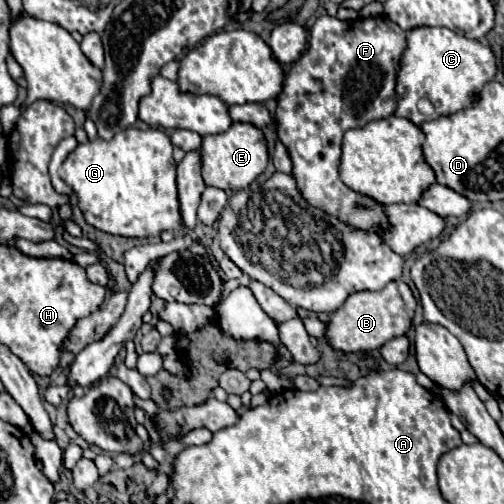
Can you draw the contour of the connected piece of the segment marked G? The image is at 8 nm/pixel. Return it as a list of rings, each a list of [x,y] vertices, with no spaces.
[[[126,128],[108,142],[98,138],[78,144],[62,164],[60,176],[78,194],[86,222],[102,232],[150,238],[182,226],[172,142],[162,130]]]

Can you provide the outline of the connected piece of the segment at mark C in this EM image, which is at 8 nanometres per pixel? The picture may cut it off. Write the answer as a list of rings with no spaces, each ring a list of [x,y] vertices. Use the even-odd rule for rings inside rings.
[[[414,28],[408,32],[408,46],[400,60],[400,72],[396,82],[398,110],[396,116],[408,118],[414,124],[438,116],[450,116],[464,108],[474,106],[476,96],[496,76],[496,56],[490,44],[480,40],[464,38],[448,28]],[[420,98],[428,98],[434,104],[434,114],[424,116],[418,112],[416,104]]]

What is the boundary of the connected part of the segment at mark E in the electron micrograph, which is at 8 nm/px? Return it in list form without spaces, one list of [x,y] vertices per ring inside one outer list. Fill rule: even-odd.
[[[232,122],[232,126],[222,134],[212,134],[202,138],[202,176],[206,184],[222,188],[226,192],[236,192],[248,188],[268,164],[268,142],[264,132],[248,122]]]

